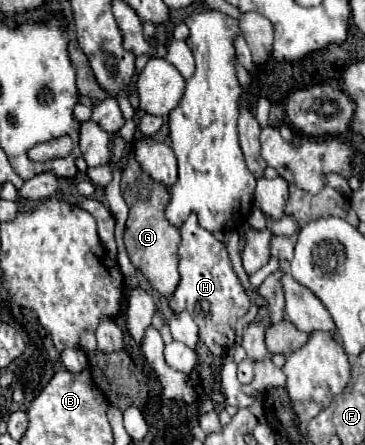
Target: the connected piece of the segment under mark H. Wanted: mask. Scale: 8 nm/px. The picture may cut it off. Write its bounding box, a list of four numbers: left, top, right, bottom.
[170,213,250,357]

